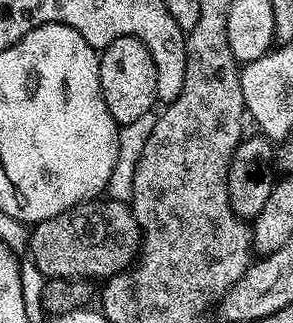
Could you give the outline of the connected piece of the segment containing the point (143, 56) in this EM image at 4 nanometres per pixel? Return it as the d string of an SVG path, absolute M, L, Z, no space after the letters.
M119 37L110 42L99 54L100 86L106 107L116 124L123 127L134 123L141 115L153 112L157 104L156 68L150 51L137 37Z

